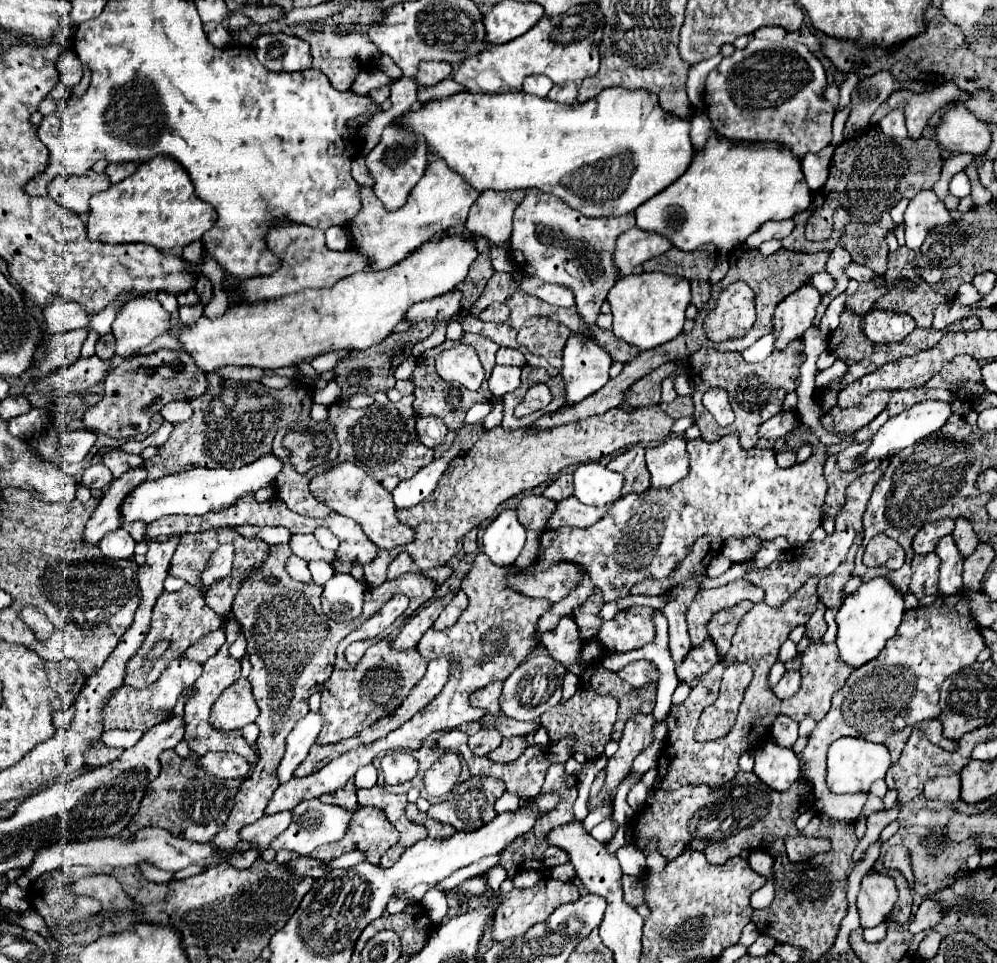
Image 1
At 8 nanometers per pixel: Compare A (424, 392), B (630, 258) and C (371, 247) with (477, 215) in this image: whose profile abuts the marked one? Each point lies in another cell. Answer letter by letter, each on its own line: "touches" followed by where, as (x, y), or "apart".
A: apart
B: apart
C: touches (469, 210)

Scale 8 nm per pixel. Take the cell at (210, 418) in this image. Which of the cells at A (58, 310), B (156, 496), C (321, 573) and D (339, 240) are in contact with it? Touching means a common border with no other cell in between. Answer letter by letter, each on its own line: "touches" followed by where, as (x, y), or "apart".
A: apart
B: touches (239, 466)
C: apart
D: apart

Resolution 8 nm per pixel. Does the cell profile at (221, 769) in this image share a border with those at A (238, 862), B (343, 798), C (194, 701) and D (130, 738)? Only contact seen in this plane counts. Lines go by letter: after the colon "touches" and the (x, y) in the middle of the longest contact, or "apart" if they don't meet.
A: apart
B: apart
C: touches (230, 752)
D: apart

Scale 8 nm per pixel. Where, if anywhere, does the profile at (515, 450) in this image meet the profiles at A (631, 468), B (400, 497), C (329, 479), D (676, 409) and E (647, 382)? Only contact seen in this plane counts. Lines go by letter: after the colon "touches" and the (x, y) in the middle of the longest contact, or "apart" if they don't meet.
A: touches (635, 444)
B: touches (432, 491)
C: touches (408, 526)
D: touches (665, 412)
E: touches (645, 406)

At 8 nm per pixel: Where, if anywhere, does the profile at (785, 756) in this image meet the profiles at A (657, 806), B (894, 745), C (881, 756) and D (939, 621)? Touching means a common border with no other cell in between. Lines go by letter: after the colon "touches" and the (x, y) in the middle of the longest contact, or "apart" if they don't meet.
A: touches (771, 786)
B: apart
C: apart
D: touches (801, 764)

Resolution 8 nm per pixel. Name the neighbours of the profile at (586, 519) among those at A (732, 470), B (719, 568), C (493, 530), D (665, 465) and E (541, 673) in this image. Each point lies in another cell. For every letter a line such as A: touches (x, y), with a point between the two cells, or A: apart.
A: touches (580, 527)
B: apart
C: apart
D: apart
E: apart

